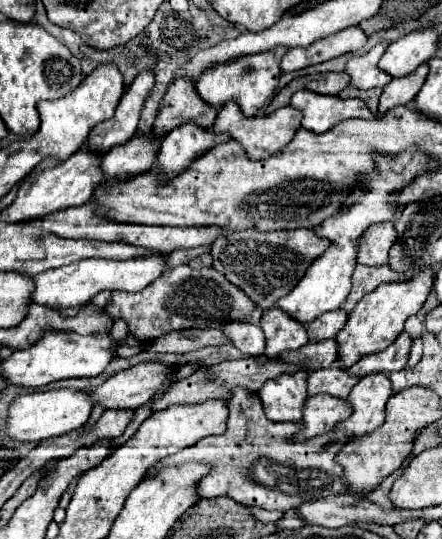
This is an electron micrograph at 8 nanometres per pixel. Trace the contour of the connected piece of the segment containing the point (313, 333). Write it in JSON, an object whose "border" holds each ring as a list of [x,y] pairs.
{"border":[[[338,309],[338,311],[328,311],[324,315],[320,315],[316,321],[312,321],[310,325],[306,325],[308,337],[310,341],[326,341],[326,339],[334,339],[338,335],[338,331],[344,327],[348,315]]]}

